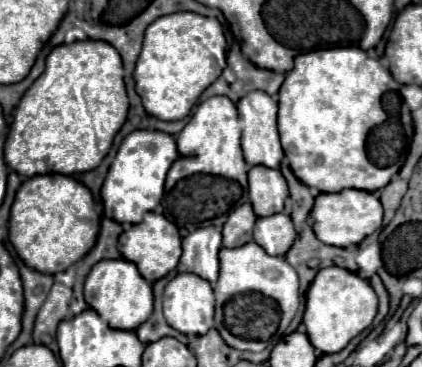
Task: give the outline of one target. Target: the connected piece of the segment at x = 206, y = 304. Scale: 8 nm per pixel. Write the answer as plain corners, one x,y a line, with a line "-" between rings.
179,273
163,293
165,321
185,335
203,335
213,327
213,305
211,285
193,273

